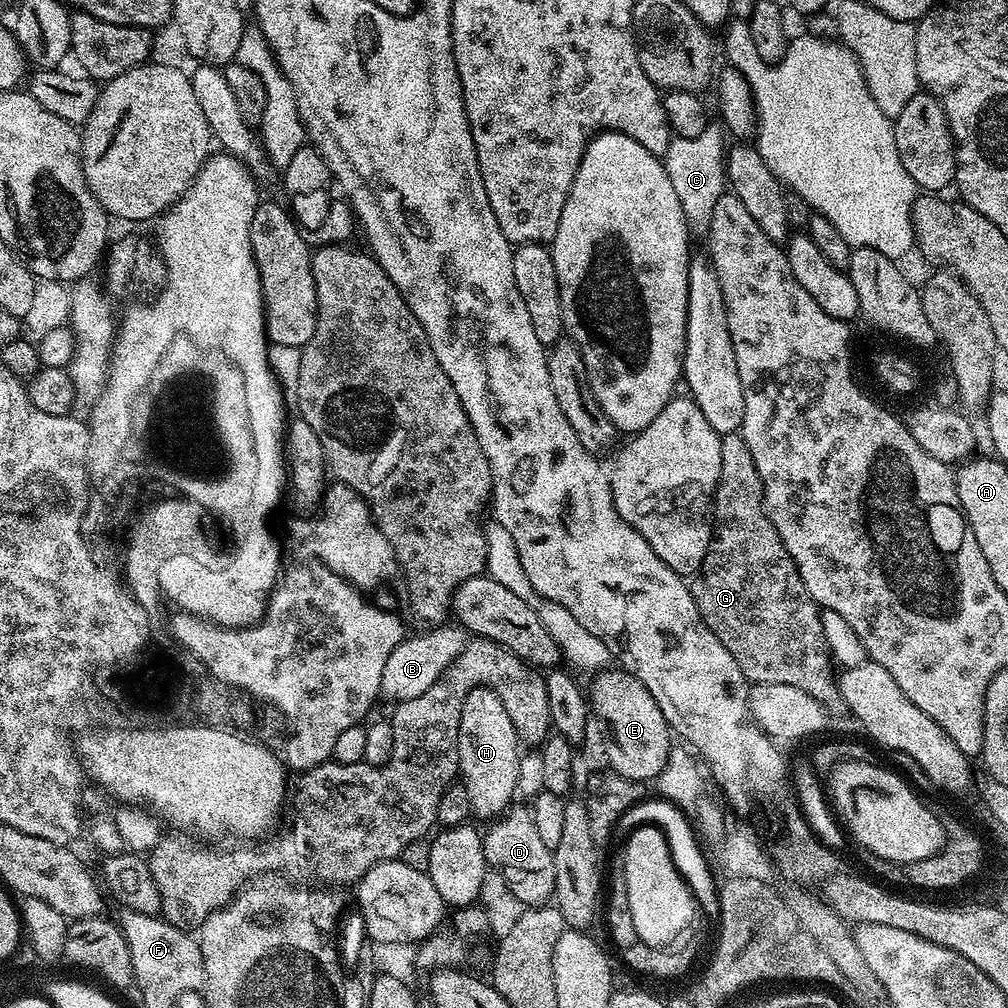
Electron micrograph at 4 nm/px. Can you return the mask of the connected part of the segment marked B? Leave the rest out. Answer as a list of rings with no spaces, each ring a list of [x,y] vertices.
[[[432,626],[421,636],[409,635],[397,646],[394,654],[386,658],[386,666],[382,669],[382,682],[380,683],[381,697],[391,702],[418,698],[418,694],[426,694],[430,686],[438,682],[438,678],[452,664],[454,658],[463,650],[466,643],[466,633],[459,626]]]

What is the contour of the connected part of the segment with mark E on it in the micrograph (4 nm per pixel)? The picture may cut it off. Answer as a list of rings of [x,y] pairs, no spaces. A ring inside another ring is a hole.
[[[604,670],[590,688],[590,712],[606,722],[609,731],[609,765],[611,771],[631,780],[655,781],[666,766],[668,754],[674,747],[674,736],[668,727],[658,702],[630,673]]]

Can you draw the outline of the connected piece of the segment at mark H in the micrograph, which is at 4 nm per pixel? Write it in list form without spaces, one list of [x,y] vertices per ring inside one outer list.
[[[490,688],[470,690],[466,702],[462,702],[458,722],[458,776],[470,800],[473,817],[499,817],[513,803],[521,755],[514,722],[510,722],[510,714],[506,714],[498,694]]]

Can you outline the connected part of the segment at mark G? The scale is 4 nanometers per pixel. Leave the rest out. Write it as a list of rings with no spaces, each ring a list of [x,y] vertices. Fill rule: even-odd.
[[[726,432],[721,435],[722,470],[714,493],[714,523],[712,541],[706,550],[706,558],[700,571],[691,577],[690,587],[696,609],[706,626],[734,654],[734,662],[742,670],[745,681],[753,685],[760,683],[782,683],[796,686],[810,694],[832,710],[841,703],[837,669],[832,669],[832,656],[828,653],[828,640],[824,637],[824,624],[820,621],[822,609],[810,598],[800,577],[800,570],[790,558],[778,530],[770,522],[764,509],[764,483],[750,458],[740,432]]]

